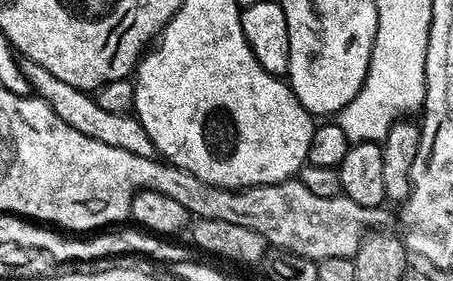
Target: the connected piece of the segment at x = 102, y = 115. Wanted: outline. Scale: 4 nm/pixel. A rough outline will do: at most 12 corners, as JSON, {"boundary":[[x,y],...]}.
{"boundary":[[19,59],[28,89],[70,128],[156,158],[135,113],[108,112],[91,93]]}

